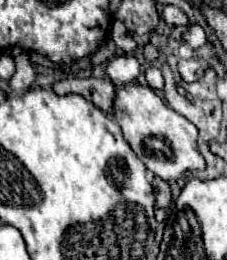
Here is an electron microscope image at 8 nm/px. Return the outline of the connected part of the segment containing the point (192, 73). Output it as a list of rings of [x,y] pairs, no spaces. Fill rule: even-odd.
[[[192,58],[192,60],[180,60],[178,62],[178,72],[180,72],[180,76],[182,76],[184,82],[196,82],[196,80],[202,78],[204,66],[196,58]]]

